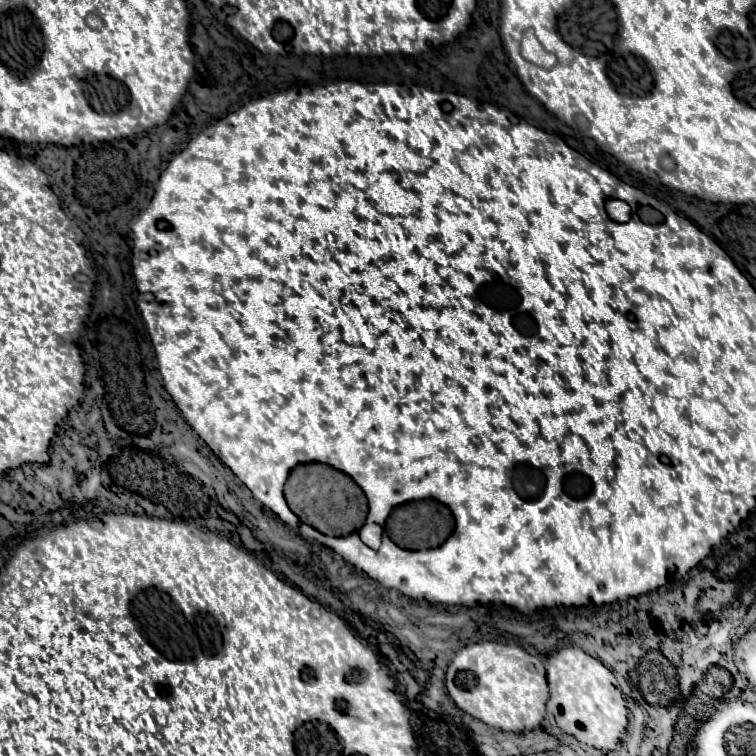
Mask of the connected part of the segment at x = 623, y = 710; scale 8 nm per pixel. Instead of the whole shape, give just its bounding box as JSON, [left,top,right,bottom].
[545,646,627,750]

